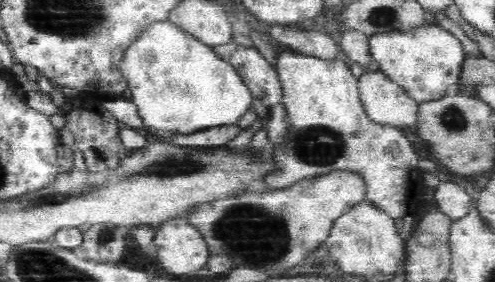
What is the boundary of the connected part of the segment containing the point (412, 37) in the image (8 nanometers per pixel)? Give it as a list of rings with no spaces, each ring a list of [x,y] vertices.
[[[423,22],[407,30],[394,30],[370,38],[375,66],[394,79],[417,101],[441,98],[451,84],[462,80],[462,66],[468,54],[461,42],[441,25]]]

